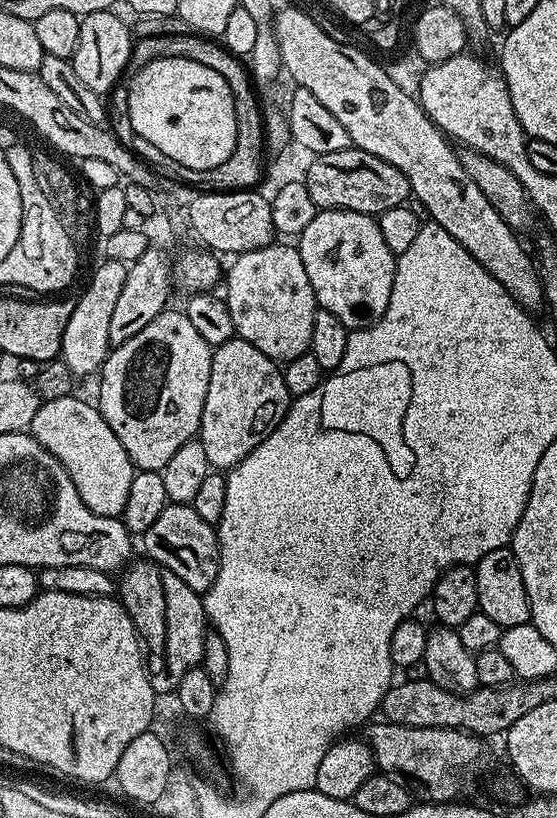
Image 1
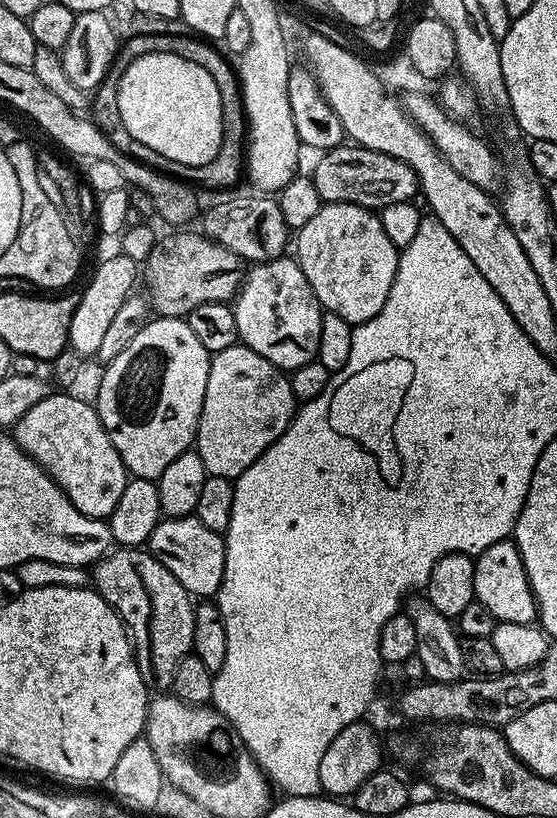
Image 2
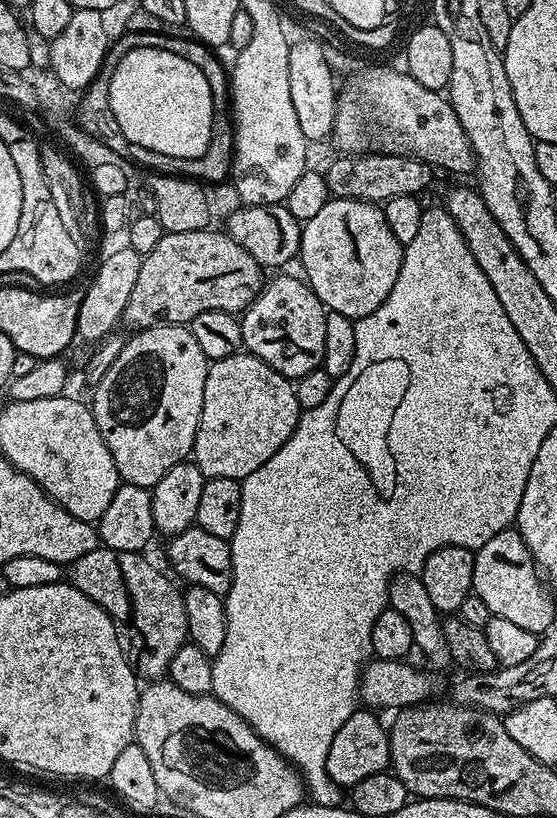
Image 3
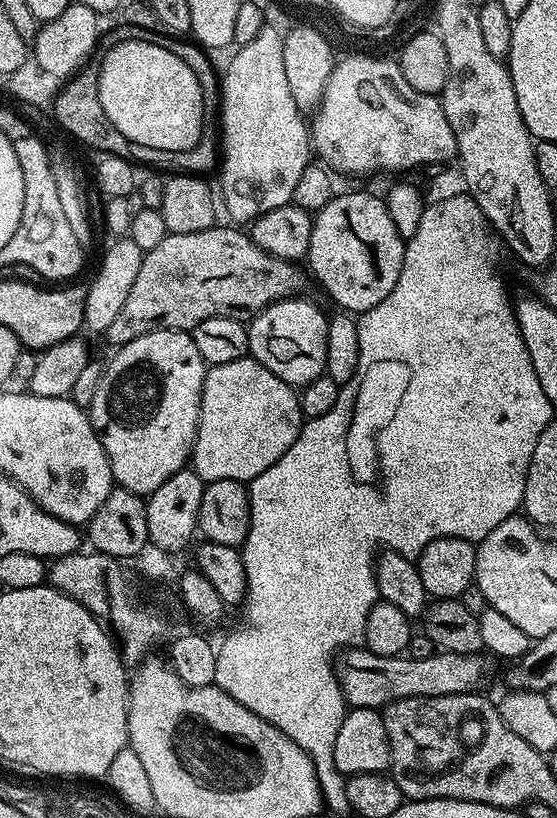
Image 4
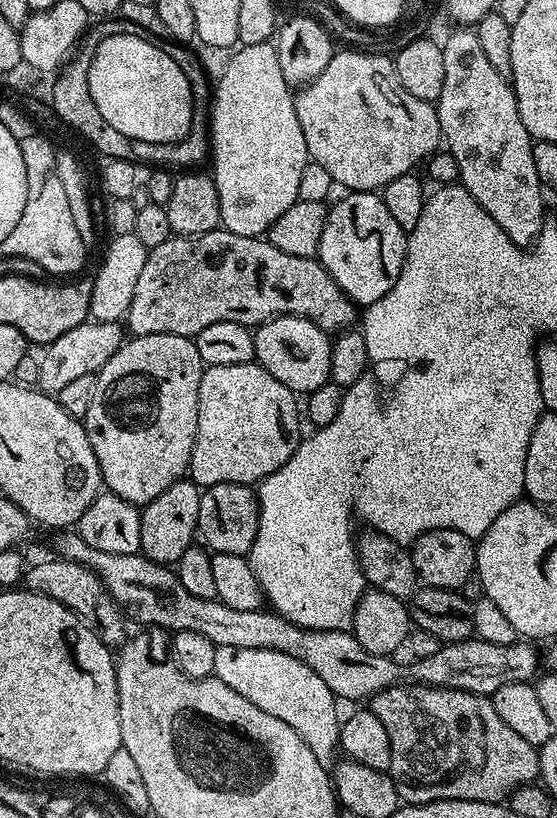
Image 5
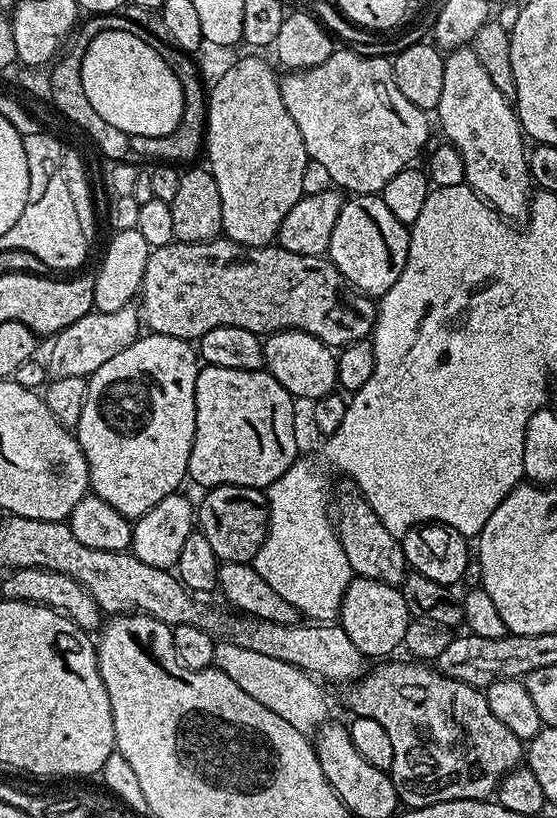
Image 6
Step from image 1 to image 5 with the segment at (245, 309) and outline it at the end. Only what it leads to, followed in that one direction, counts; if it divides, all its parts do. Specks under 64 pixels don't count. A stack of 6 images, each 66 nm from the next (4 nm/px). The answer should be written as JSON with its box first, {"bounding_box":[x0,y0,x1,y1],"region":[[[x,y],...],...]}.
{"bounding_box":[254,316,332,394],"region":[[[275,316],[259,325],[254,335],[255,363],[274,374],[282,386],[297,394],[307,394],[329,383],[332,340],[329,333],[323,332],[313,320],[307,320],[305,316]]]}

